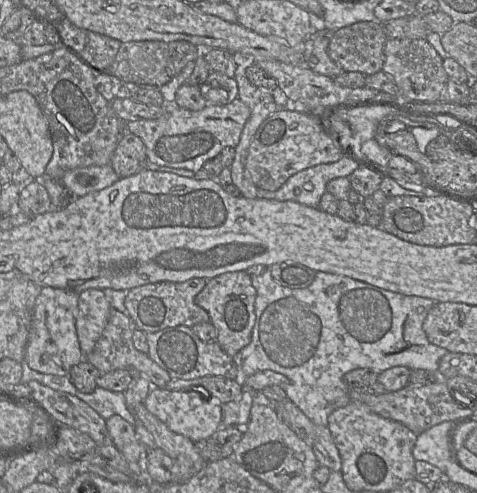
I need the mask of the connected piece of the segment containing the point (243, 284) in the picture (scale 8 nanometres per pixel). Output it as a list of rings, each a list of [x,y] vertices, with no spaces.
[[[245,271],[228,272],[209,279],[205,287],[196,295],[195,303],[203,308],[217,331],[216,342],[231,357],[247,346],[252,338],[256,320],[255,300],[257,292],[251,277]]]

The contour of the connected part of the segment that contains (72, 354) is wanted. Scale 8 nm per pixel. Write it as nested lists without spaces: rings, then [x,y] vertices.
[[[45,286],[36,298],[24,361],[40,373],[68,376],[70,369],[84,359],[76,333],[76,311],[80,293]]]

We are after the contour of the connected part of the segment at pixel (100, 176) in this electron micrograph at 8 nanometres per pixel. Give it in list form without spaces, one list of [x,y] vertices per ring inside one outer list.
[[[108,164],[69,170],[59,182],[73,196],[81,197],[107,188],[119,179],[112,165]]]

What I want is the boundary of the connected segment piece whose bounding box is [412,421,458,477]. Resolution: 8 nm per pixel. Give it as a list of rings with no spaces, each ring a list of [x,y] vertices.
[[[445,421],[432,426],[431,428],[417,435],[417,439],[412,450],[414,459],[426,461],[438,467],[443,472],[444,477],[444,470],[446,469],[449,462],[454,458],[451,440],[455,425],[457,423],[458,422],[454,421]]]

